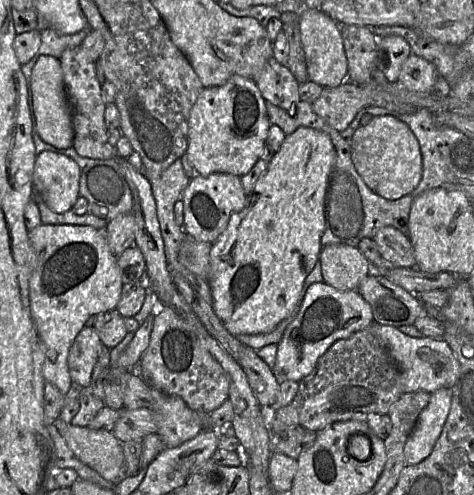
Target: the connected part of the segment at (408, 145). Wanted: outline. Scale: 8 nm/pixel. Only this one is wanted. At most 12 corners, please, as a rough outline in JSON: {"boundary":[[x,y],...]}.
{"boundary":[[375,116],[354,132],[365,184],[396,200],[419,185],[423,162],[409,126]]}

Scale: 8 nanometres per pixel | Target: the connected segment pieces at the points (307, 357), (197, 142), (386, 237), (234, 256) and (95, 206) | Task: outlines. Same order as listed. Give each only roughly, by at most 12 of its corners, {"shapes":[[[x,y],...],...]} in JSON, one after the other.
{"shapes":[[[311,284],[277,344],[279,384],[299,383],[334,342],[367,329],[356,290]],[[256,82],[204,88],[185,152],[198,176],[247,174],[271,126]],[[394,227],[371,238],[394,267],[415,268],[410,240]],[[328,134],[286,136],[212,244],[233,336],[294,309],[323,248]],[[45,143],[36,153],[68,156],[80,168],[79,196],[109,221],[132,212],[133,194],[119,159],[92,159]]]}

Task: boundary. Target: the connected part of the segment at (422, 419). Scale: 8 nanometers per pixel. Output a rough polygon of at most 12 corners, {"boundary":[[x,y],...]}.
{"boundary":[[440,388],[405,444],[406,465],[433,451],[447,420],[452,388]]}

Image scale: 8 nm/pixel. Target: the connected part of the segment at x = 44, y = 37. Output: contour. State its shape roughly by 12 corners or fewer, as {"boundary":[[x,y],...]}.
{"boundary":[[41,25],[40,48],[21,70],[28,83],[41,55],[59,59],[66,49],[81,46],[91,30],[63,35]]}

